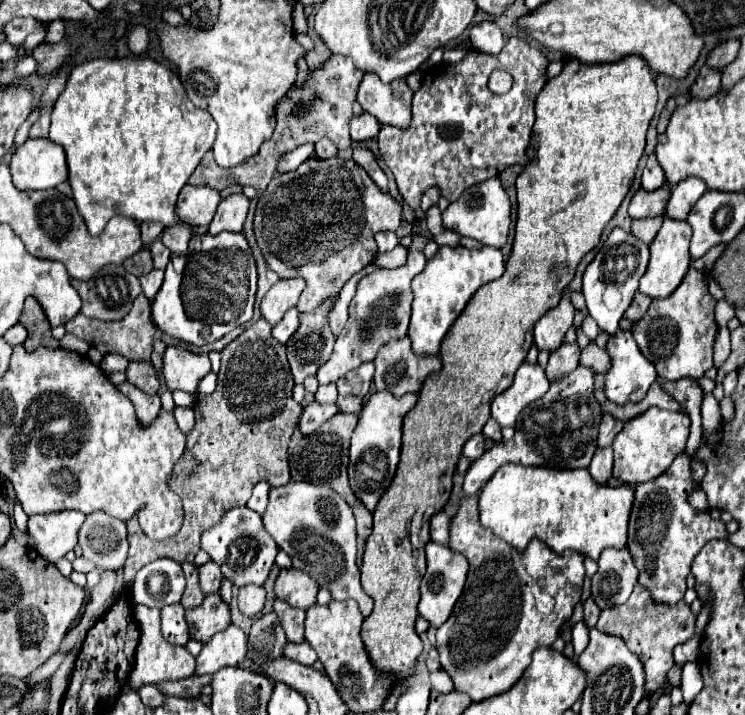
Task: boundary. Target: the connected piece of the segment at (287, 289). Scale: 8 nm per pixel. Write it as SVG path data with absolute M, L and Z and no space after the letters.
M284 278L278 280L264 296L260 310L262 316L270 322L270 324L278 324L282 320L282 316L286 314L288 308L298 304L298 298L304 290L304 280L302 278Z

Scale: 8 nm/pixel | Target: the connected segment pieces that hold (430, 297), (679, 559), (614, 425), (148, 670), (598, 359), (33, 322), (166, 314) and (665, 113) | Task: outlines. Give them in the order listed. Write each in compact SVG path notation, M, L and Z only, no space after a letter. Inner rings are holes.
M440 246L436 256L430 258L424 270L412 280L412 320L408 328L408 336L412 340L412 348L418 354L438 354L440 342L446 336L448 328L464 310L466 302L472 294L504 274L504 256L494 246L482 246L476 250L468 250L464 246Z
M680 454L672 466L658 476L658 480L652 480L650 484L638 484L636 486L636 498L634 498L634 508L630 514L630 530L628 530L628 550L632 552L634 564L640 570L640 584L646 586L654 600L658 604L676 604L678 600L682 600L684 592L686 592L686 576L690 572L692 560L694 556L702 550L702 546L714 538L726 538L726 526L722 520L712 520L710 514L702 514L702 512L694 512L694 508L690 508L688 504L688 494L696 488L692 484L692 470L690 470L690 462L692 458L686 454Z
M606 414L602 418L602 424L600 424L600 434L598 434L598 448L606 446L606 444L612 444L614 436L622 430L624 422L622 420L616 420L612 414Z
M138 604L134 608L134 618L140 624L140 642L138 642L138 662L134 664L128 682L134 690L138 690L144 684L166 680L166 678L182 678L190 676L196 670L196 658L184 648L184 646L174 646L164 640L162 630L160 630L160 608L148 608L144 604Z
M590 342L582 350L580 364L586 364L586 366L594 368L598 372L598 382L602 382L606 372L608 372L608 368L610 368L610 356L608 356L606 348L600 348L600 346L596 346L596 342Z
M26 298L26 304L24 304L24 310L22 310L22 316L20 316L20 322L26 326L28 330L28 338L24 342L24 348L30 352L30 350L36 350L38 346L50 346L50 348L60 348L60 342L52 336L52 330L50 330L50 322L44 314L44 310L40 308L38 300L36 298Z
M168 264L164 284L152 302L152 320L162 332L184 340L188 346L214 342L234 330L234 320L230 320L230 324L218 324L218 320L198 320L198 316L190 316L190 312L186 312L186 278L182 276L182 272L176 272L172 264Z
M670 98L670 100L666 102L666 106L664 106L664 110L660 112L660 118L658 118L658 134L662 134L662 132L666 130L666 124L668 124L670 116L672 116L674 108L676 108L676 102L674 102L674 98Z

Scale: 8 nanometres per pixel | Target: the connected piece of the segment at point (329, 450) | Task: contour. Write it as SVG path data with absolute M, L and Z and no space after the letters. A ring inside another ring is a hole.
M336 414L326 424L322 424L316 432L304 436L298 442L298 446L292 450L292 454L290 454L290 474L292 474L292 480L298 480L298 482L328 484L330 488L334 488L352 506L352 510L356 514L356 520L358 520L358 536L366 540L370 536L370 532L372 532L372 514L366 510L366 506L350 490L348 474L346 474L348 446L350 446L350 436L352 436L356 424L358 424L356 416Z

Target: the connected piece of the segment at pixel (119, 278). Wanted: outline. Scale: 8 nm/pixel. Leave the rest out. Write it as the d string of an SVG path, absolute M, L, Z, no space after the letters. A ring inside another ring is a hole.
M108 264L98 274L94 274L88 280L72 280L72 286L82 296L82 314L88 318L100 318L100 320L122 320L126 312L130 310L130 304L136 300L136 296L142 292L140 280L126 272L124 266Z

